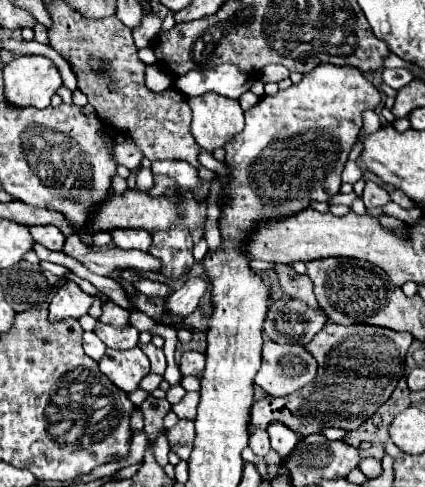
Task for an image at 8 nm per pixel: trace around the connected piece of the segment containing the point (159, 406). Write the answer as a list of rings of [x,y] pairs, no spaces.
[[[148,397],[142,405],[140,411],[144,415],[144,431],[148,433],[150,439],[154,439],[162,431],[162,419],[170,411],[170,403],[166,399],[154,399]]]

